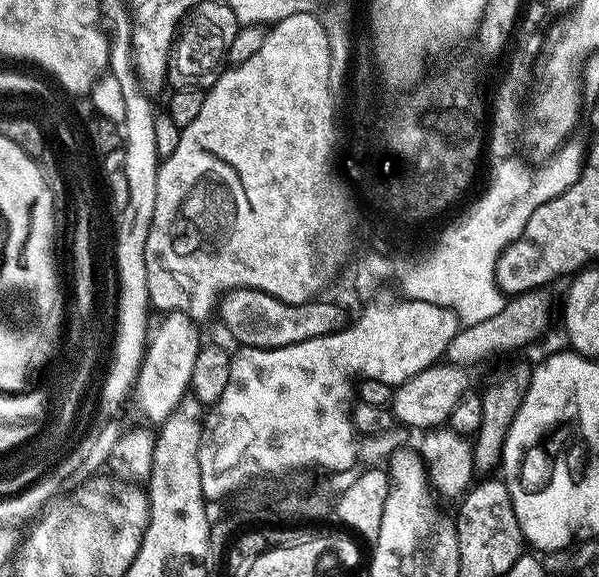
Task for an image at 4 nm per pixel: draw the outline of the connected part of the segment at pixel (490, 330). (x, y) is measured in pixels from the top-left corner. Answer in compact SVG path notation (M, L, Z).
M533 288L530 292L522 292L519 296L507 299L504 310L500 314L486 319L484 322L467 324L459 327L458 333L448 342L445 359L459 366L484 360L496 352L514 352L533 340L538 340L550 328L550 296L546 288Z

